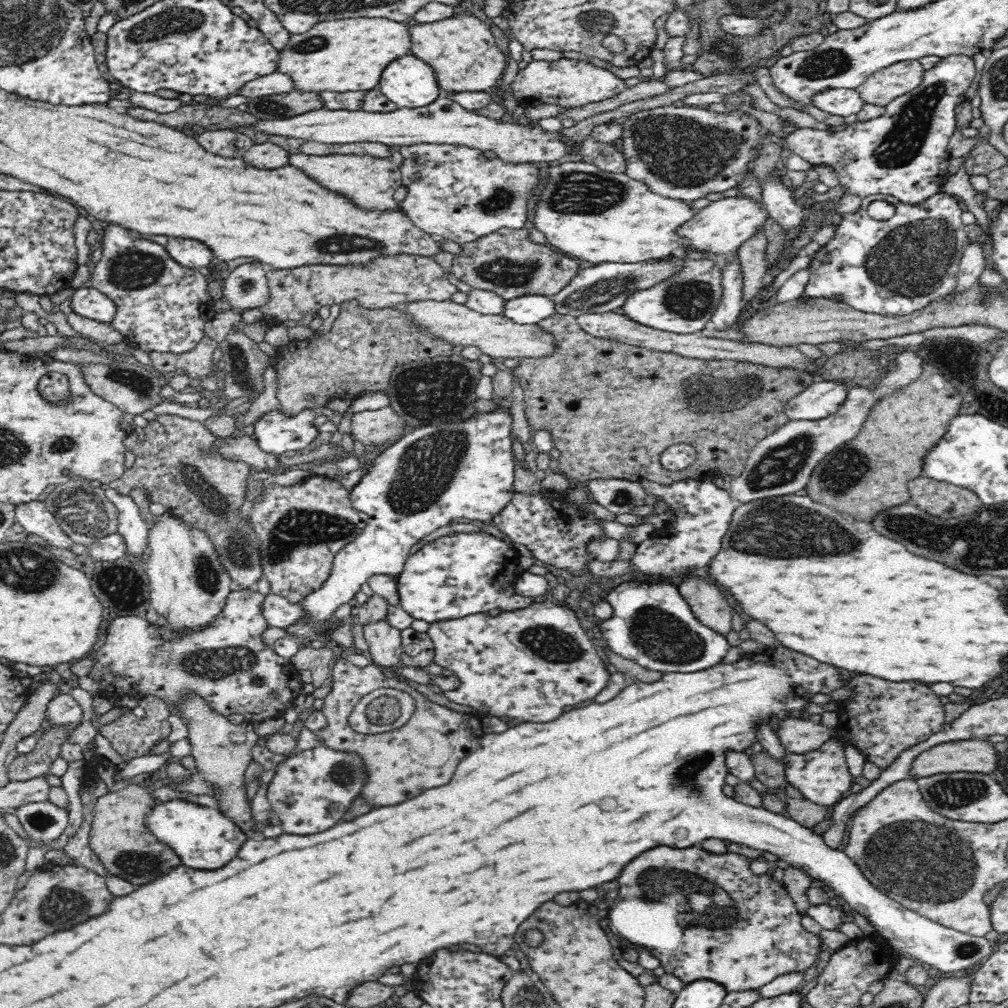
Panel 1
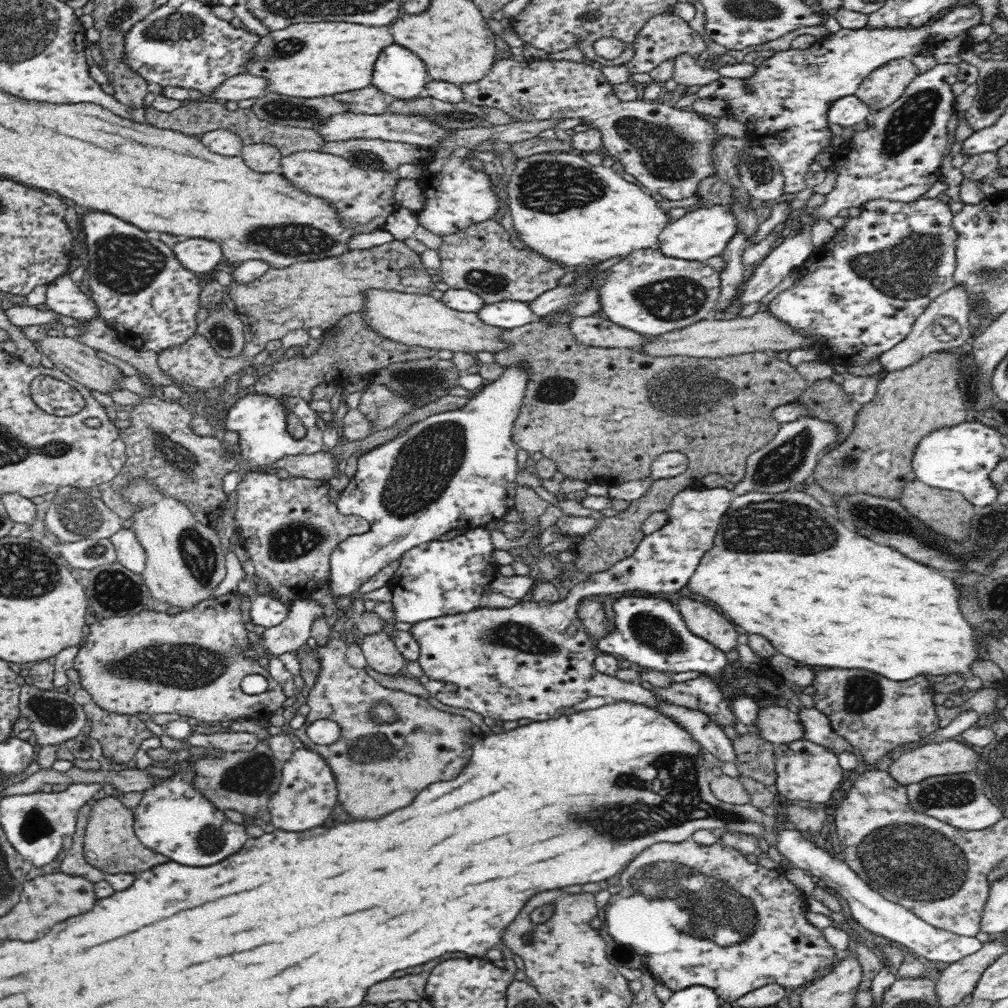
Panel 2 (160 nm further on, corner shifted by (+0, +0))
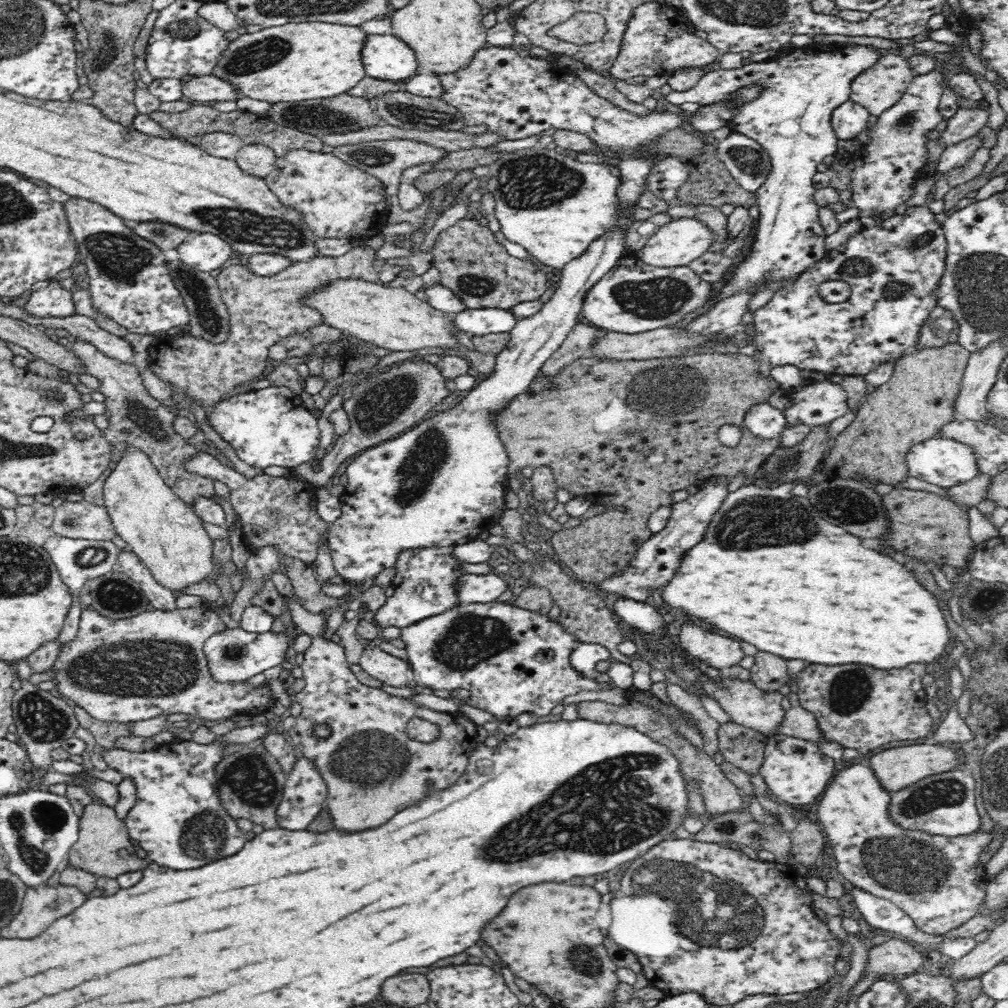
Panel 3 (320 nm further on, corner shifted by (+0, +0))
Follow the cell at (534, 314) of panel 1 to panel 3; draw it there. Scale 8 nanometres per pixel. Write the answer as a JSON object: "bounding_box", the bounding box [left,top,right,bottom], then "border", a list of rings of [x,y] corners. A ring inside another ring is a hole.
{"bounding_box":[452,307,517,336],"border":[[[479,307],[462,310],[452,316],[458,331],[472,336],[509,333],[517,324],[516,316],[509,309]]]}

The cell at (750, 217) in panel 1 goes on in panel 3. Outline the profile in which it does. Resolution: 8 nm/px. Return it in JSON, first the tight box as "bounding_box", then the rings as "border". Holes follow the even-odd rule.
{"bounding_box":[639,217,716,267],"border":[[[686,217],[671,220],[660,227],[656,234],[650,236],[645,245],[639,250],[640,259],[646,265],[655,267],[687,266],[693,260],[701,257],[716,241],[716,234],[710,226],[699,217]]]}

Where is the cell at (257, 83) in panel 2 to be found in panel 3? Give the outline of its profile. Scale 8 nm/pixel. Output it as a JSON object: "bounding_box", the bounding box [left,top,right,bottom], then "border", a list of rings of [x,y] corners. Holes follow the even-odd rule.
{"bounding_box":[180,74,240,104],"border":[[[212,74],[180,82],[180,89],[182,89],[183,98],[193,103],[212,104],[220,100],[236,101],[240,97],[234,85]]]}

